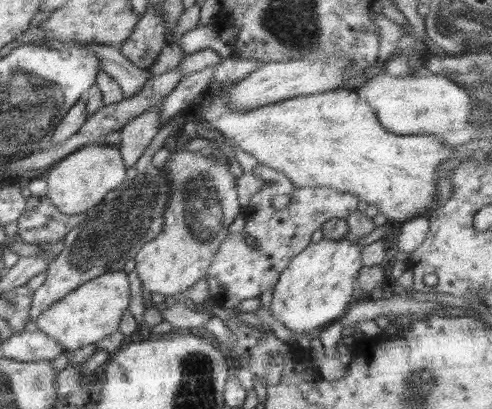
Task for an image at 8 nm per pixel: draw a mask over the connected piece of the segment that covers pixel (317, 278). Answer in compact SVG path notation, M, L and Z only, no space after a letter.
M351 233L339 240L323 237L317 243L311 242L306 249L291 259L274 286L270 309L277 321L291 331L303 335L325 323L337 321L344 315L348 309L348 301L352 299L354 281L363 266L363 245L354 239Z

